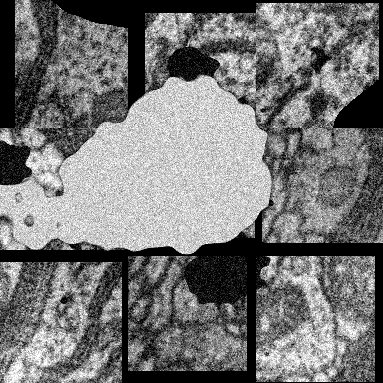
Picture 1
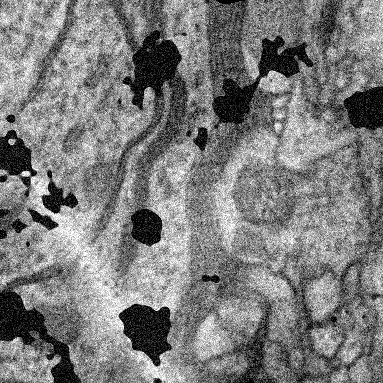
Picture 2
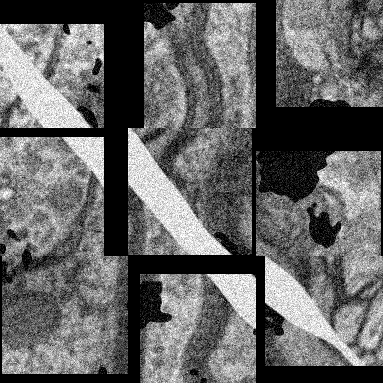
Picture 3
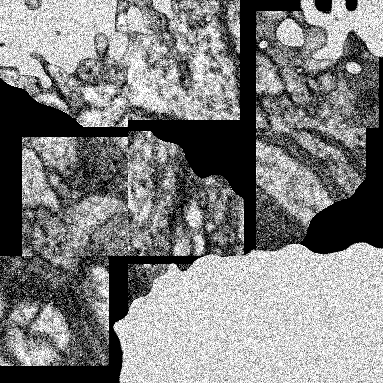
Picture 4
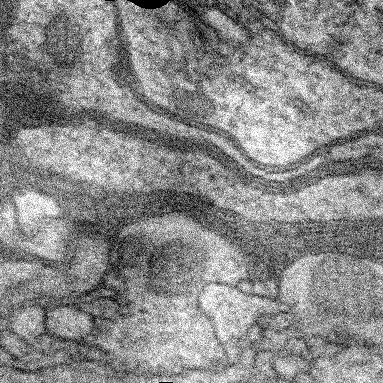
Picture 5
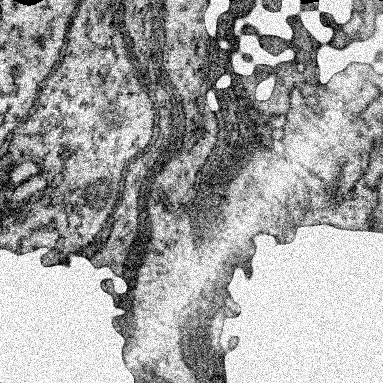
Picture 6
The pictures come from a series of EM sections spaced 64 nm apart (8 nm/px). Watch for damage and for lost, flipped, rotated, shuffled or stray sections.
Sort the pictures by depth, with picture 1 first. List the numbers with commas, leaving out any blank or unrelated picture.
1, 3, 6, 2, 5, 4

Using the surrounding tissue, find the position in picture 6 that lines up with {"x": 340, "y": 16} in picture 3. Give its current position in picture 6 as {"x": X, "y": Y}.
{"x": 303, "y": 57}

